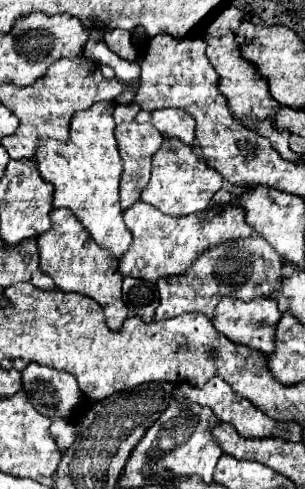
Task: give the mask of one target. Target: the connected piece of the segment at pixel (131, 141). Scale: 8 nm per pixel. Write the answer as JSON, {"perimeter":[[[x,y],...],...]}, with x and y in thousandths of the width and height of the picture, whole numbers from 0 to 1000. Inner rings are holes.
{"perimeter":[[[452,249],[387,254],[374,274],[407,331],[393,409],[400,425],[413,429],[459,409],[459,393],[479,384],[492,368],[498,319],[511,315],[538,282],[498,254],[452,254]]]}

